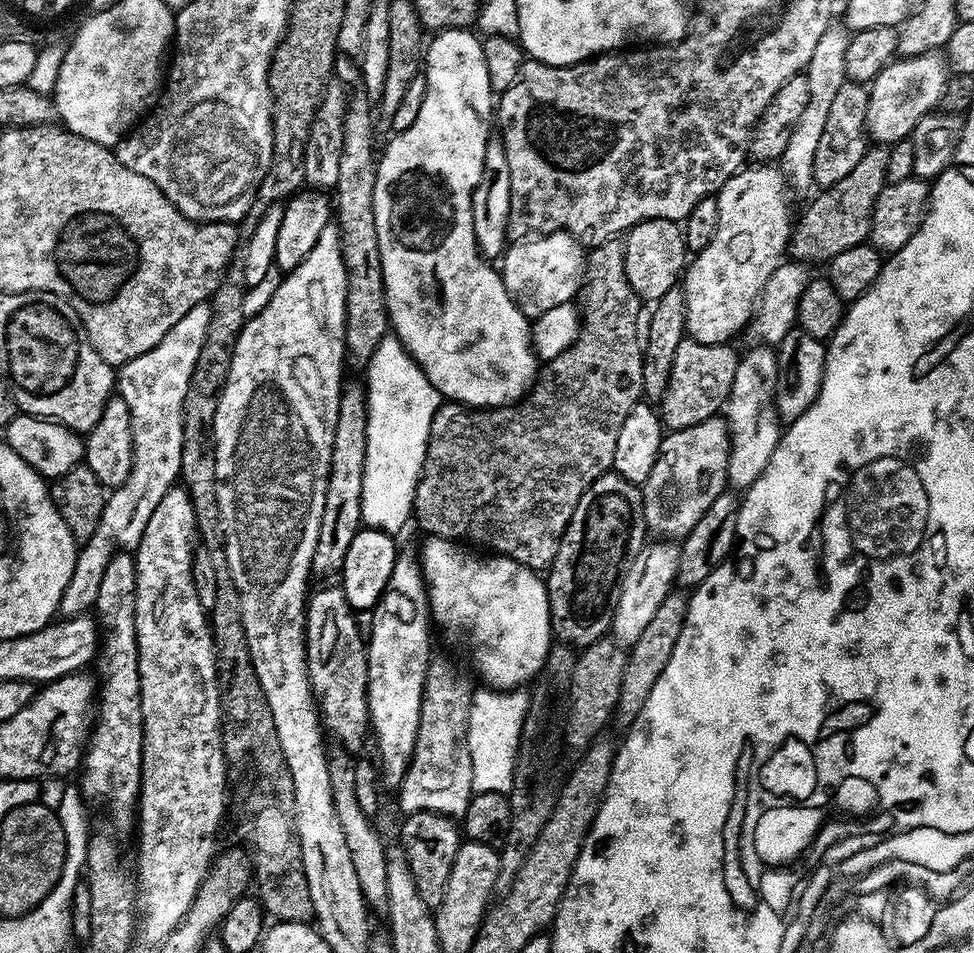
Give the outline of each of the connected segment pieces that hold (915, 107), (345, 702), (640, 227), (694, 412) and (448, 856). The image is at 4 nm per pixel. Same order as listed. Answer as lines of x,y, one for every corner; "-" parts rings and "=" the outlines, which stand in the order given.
934,52
897,58
886,65
868,88
864,123
867,135
880,146
891,146
899,140
909,139
922,117
939,105
949,75
945,57
=
315,589
320,604
309,603
304,614
304,639
308,650
308,681
320,714
323,731
337,740
339,747
356,754
368,736
368,650
356,625
357,613
339,601
341,589
=
644,220
629,228
623,241
626,278
641,301
655,302
666,294
666,290
677,287
686,268
684,234
677,221
=
691,338
680,343
670,366
670,382
666,382
664,396
658,402
658,415
665,429
694,426
717,415
728,403
737,359
738,352
728,344
703,344
=
409,812
400,824
399,847
404,849
410,874
414,874
414,886
422,894
422,902
435,910
446,894
446,882
450,879
450,866
454,866
454,854
458,854
462,843
462,832
457,821
437,812

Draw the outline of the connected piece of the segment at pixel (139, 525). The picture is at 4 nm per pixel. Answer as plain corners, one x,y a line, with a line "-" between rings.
192,316
182,318
146,354
134,358
129,364
123,365
118,372
118,392
126,398
126,406
130,406
132,419
132,469
122,482
122,486
111,489
110,495
105,499
102,518
98,522
98,530
90,539
83,541
82,547
76,554
74,574
70,574
70,582
60,599
59,615
71,618
87,613
98,598
98,585
102,582
102,573
106,570
106,562
110,562
112,555
118,550
135,550
142,539
142,532
150,514
162,501
166,494
177,483
182,462
182,406
186,398
186,386
190,386
190,374
194,370
194,362
198,362
198,350
202,346
202,335
192,336

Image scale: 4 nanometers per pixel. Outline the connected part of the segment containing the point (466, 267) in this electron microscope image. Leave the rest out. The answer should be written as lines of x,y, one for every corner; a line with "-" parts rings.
445,28
437,31
436,36
427,41
426,44
426,77
425,82
425,98
422,102
420,111
418,112
418,118
415,119
414,124
410,126
408,130
402,130
395,133
392,136
393,140
385,146
384,150
379,153
378,163
376,166
376,181
374,182
374,226
378,226
378,250
382,254
382,278
384,279
384,285
386,286
386,306
388,307
388,322
391,331
394,333
397,340
402,342
402,346
416,359
420,369
426,374
426,378
436,389
439,390
441,397
445,401
455,402
457,404
466,404
473,408
503,408
505,406
511,406
524,399
528,395
537,375
538,375
538,361
535,352
532,351
532,333
530,331
529,317
524,316
518,310
518,306
510,298
510,294
506,290
504,285
504,277
499,271
496,272
491,268
493,266
476,246
474,236
474,220
471,217
471,196
474,194
475,187
478,186
479,178
482,176
483,158
486,155
487,144
490,141
490,134
488,134
488,127
493,127
494,124
494,93
490,86
490,77
486,74
486,54
484,53
484,45
481,37
477,35
475,31
465,30
462,28

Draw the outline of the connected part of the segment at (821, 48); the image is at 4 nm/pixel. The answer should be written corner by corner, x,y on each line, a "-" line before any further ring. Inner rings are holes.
833,23
822,34
814,55
806,69
808,85
810,86
810,102
806,104
806,111
790,134
790,142
786,142
786,150
782,157
782,168
790,181
791,187
813,187
812,171
814,170
814,154
818,154
818,146
822,142
822,130
826,130
826,118
830,115
830,105
846,82
846,46
848,45
849,29
843,23

